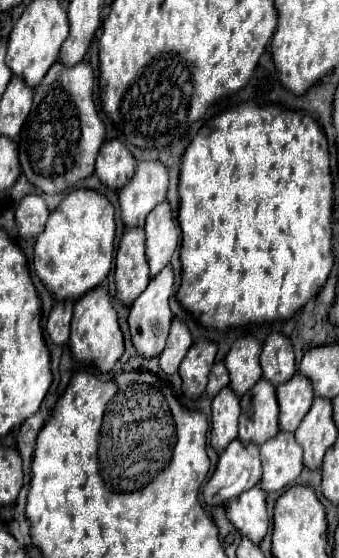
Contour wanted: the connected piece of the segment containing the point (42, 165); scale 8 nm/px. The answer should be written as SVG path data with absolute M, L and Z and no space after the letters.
M87 62L73 68L53 64L35 88L33 112L19 138L19 160L27 180L45 194L61 194L93 174L95 158L105 140L105 126L93 104L93 70Z

